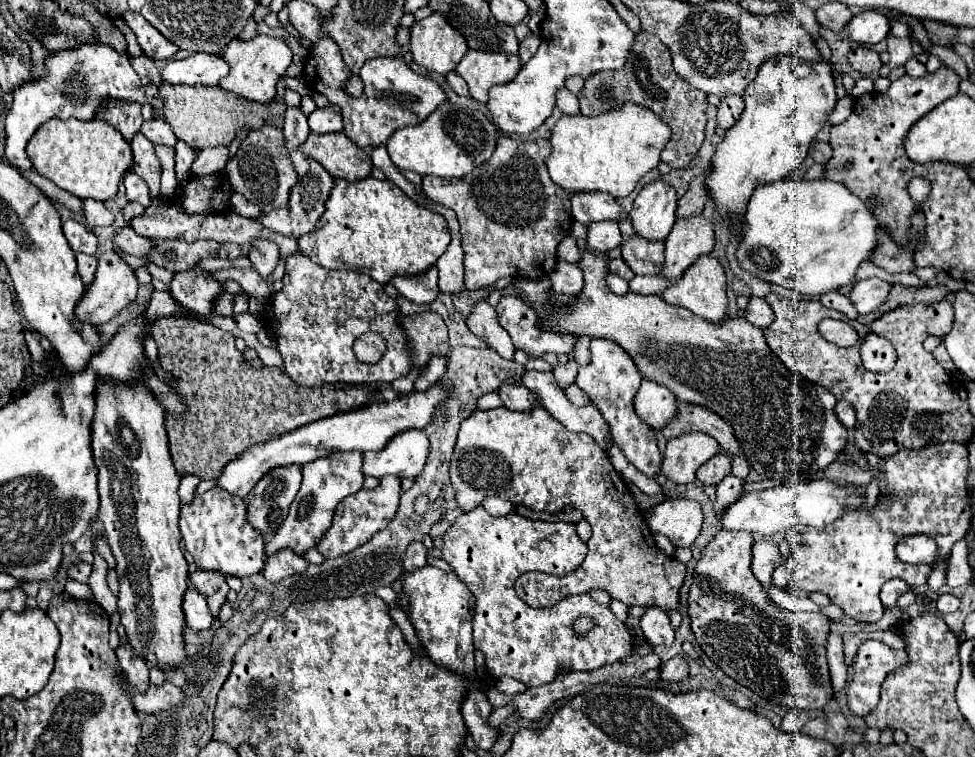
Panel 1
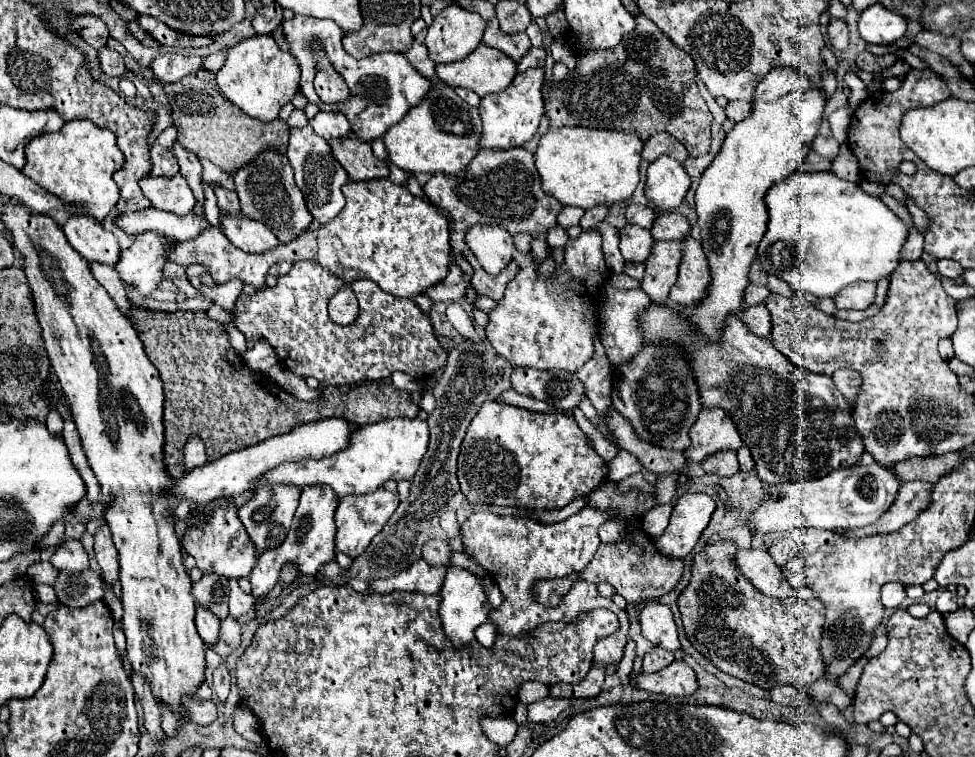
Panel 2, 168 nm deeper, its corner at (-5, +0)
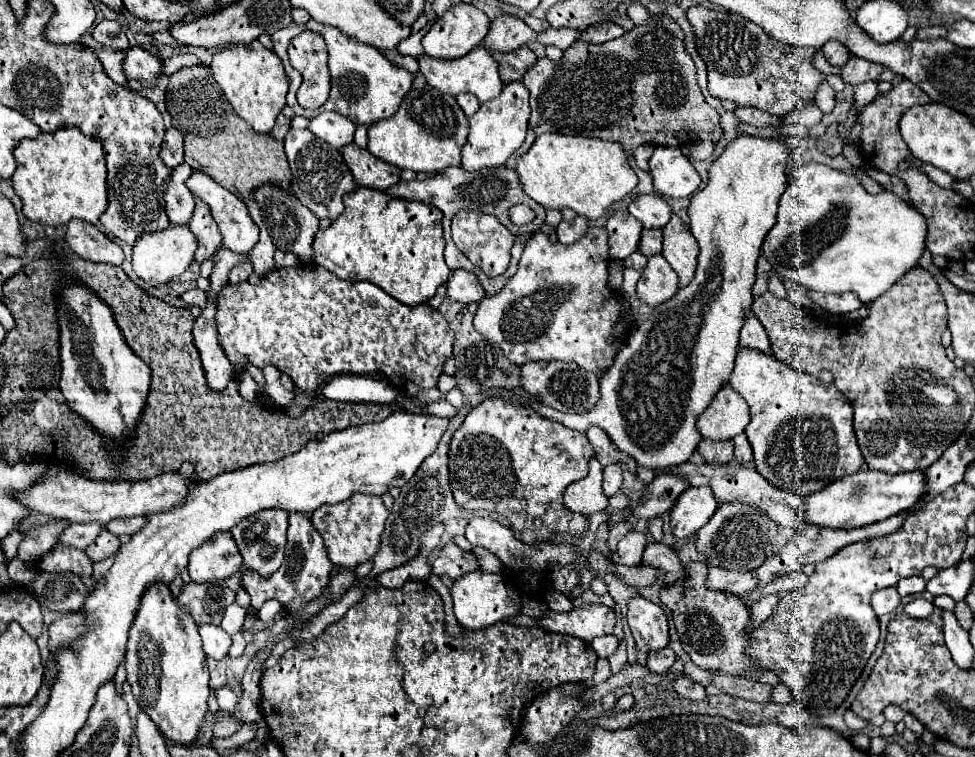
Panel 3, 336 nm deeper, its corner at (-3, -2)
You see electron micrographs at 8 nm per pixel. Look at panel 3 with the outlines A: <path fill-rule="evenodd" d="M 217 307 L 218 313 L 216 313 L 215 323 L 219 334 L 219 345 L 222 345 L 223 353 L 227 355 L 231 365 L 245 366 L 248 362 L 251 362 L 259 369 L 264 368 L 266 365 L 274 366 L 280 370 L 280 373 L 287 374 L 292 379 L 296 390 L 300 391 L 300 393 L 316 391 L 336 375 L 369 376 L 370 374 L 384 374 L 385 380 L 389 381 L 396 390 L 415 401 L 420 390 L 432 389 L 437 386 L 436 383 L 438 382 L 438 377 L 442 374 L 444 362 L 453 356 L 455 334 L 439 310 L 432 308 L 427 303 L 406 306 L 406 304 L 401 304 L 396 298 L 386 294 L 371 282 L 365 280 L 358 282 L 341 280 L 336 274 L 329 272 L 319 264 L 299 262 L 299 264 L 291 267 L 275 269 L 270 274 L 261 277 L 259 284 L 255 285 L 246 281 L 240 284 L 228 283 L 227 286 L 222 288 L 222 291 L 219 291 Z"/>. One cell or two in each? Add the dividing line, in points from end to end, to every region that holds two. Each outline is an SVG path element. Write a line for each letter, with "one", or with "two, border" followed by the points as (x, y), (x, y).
A: one

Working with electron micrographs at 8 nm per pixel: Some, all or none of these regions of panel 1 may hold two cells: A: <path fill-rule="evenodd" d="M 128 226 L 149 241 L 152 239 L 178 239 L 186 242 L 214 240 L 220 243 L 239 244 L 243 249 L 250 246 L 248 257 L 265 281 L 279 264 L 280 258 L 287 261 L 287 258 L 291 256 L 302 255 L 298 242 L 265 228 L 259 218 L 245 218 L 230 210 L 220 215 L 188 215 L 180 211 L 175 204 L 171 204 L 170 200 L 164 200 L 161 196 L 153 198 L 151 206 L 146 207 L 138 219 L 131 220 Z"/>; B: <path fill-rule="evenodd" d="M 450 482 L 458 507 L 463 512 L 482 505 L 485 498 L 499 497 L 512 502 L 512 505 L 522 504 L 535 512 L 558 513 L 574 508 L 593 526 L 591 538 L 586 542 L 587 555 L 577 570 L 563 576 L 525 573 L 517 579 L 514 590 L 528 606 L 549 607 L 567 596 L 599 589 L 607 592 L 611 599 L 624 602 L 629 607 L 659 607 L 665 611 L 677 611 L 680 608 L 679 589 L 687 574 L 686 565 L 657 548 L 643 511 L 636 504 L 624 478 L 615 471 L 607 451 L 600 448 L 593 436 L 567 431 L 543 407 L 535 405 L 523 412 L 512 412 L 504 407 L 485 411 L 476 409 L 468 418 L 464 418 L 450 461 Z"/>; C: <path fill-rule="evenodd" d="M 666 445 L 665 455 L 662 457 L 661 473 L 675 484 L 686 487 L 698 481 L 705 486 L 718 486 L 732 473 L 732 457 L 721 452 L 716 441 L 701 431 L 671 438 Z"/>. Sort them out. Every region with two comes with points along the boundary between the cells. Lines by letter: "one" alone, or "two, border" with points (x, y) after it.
A: two, border (249, 245), (256, 241), (272, 242), (278, 248), (280, 257)
B: one
C: two, border (719, 450), (696, 471), (696, 480)

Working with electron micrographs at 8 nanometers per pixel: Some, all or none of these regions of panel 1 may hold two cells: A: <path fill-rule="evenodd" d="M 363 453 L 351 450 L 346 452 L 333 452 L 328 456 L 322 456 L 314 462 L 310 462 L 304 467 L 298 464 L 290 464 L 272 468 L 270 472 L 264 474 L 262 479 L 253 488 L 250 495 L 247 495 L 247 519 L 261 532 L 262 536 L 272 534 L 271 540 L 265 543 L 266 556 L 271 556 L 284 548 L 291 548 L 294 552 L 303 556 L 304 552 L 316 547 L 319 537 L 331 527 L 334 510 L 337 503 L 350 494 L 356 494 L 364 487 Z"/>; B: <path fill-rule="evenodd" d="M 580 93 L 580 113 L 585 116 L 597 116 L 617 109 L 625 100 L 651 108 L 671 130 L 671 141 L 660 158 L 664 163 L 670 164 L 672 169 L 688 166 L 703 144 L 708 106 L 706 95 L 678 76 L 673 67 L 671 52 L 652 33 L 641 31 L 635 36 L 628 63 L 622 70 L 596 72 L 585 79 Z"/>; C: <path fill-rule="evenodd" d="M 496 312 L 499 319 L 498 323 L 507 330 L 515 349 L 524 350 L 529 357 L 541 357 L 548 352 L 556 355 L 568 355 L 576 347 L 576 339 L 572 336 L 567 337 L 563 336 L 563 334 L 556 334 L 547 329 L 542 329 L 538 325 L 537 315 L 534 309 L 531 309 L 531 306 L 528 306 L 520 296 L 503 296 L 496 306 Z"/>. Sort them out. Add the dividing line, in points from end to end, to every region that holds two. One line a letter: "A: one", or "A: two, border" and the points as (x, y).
A: two, border (302, 467), (300, 487), (288, 507), (284, 520), (273, 535)
B: one
C: one

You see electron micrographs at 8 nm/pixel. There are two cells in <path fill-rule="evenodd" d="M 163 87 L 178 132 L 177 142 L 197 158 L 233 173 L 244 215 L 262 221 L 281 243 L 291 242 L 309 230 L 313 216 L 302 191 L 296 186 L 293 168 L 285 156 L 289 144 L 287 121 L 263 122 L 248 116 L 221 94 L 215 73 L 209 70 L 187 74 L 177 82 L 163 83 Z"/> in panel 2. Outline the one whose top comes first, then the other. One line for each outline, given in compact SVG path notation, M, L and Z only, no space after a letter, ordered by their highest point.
M201 69L193 74L187 74L177 82L163 83L163 89L170 102L173 123L177 129L177 142L188 152L192 152L199 159L213 162L225 172L234 173L244 166L257 160L257 156L262 152L274 150L285 155L289 144L289 126L287 121L272 120L263 122L245 114L230 100L221 94L221 90L216 83L215 73Z
M274 150L262 152L257 160L234 172L233 178L242 213L248 218L262 221L279 242L291 242L309 230L313 216L307 208L302 191L296 186L293 168L287 156Z

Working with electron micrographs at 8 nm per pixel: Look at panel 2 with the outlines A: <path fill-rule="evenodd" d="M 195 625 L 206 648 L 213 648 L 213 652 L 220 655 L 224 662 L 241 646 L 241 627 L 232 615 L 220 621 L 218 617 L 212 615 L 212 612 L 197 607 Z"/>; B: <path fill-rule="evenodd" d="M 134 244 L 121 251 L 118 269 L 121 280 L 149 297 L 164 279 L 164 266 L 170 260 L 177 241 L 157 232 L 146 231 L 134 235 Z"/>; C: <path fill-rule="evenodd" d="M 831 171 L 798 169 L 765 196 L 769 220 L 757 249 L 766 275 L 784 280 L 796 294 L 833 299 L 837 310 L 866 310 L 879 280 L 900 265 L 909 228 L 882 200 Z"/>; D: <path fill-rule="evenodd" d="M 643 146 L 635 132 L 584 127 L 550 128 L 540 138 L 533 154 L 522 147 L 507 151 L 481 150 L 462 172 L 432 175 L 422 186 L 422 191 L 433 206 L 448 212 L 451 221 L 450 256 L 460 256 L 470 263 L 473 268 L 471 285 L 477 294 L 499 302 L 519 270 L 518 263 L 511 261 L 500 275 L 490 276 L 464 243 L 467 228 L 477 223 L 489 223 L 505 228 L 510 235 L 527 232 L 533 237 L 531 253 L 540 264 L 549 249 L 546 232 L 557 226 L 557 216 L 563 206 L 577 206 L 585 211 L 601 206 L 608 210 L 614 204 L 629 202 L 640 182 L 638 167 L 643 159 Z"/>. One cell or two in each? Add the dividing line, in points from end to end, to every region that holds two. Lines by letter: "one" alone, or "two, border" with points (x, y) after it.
A: two, border (220, 621), (218, 638), (213, 648)
B: one
C: two, border (876, 283), (863, 280), (852, 282), (844, 286), (833, 298)
D: two, border (533, 154), (532, 159), (539, 176), (540, 188), (546, 194), (551, 195), (562, 206)

